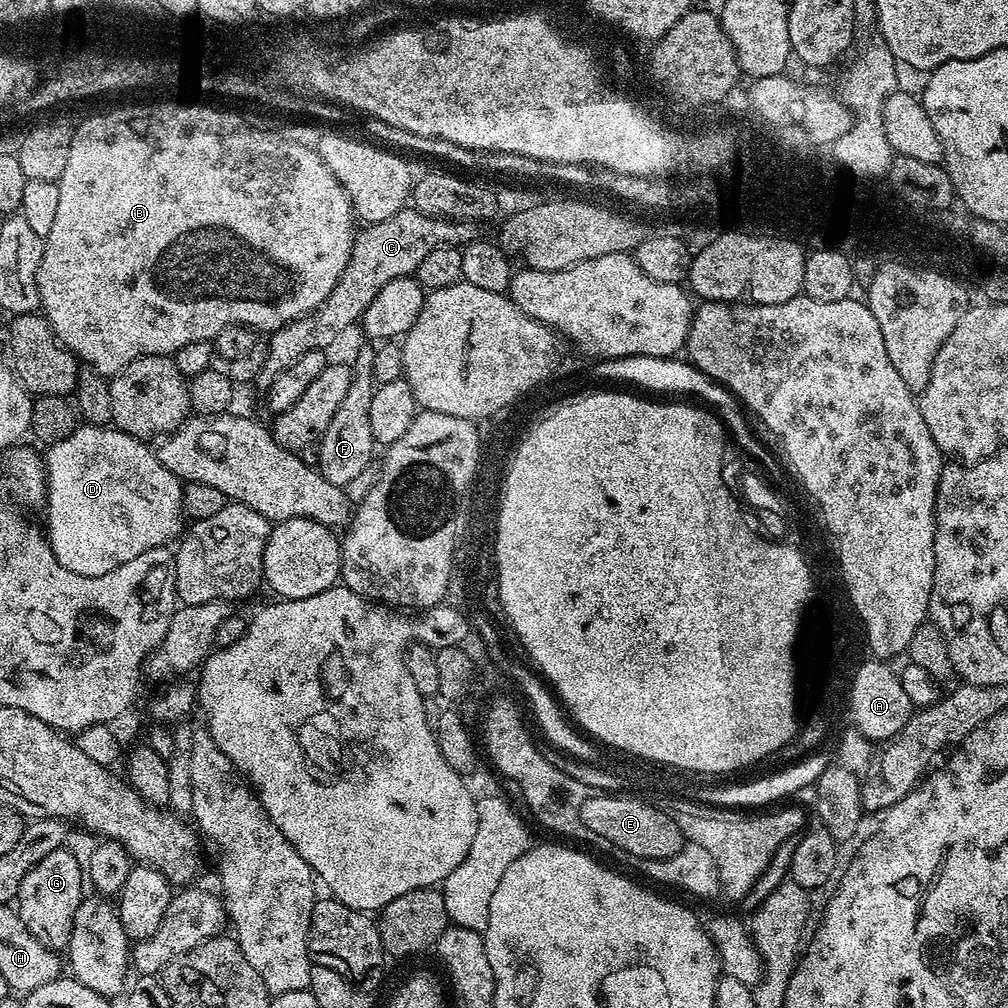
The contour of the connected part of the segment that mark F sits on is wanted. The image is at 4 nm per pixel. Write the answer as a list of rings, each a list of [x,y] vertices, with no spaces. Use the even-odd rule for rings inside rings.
[[[371,347],[364,348],[356,356],[356,361],[351,361],[352,381],[350,382],[350,390],[346,390],[346,398],[342,398],[341,405],[338,406],[337,413],[334,418],[330,418],[330,426],[326,426],[326,430],[320,435],[318,441],[318,449],[320,448],[320,464],[318,463],[318,471],[326,477],[330,482],[341,486],[349,486],[368,468],[368,463],[372,460],[372,448],[377,447],[376,440],[370,434],[370,398],[374,381],[372,379],[372,371],[374,370],[374,351]]]

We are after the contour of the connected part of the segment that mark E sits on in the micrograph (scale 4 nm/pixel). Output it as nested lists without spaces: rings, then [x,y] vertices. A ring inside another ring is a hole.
[[[592,794],[581,807],[584,823],[600,836],[601,841],[612,842],[626,854],[642,858],[668,859],[678,854],[686,843],[675,815],[631,794]]]

